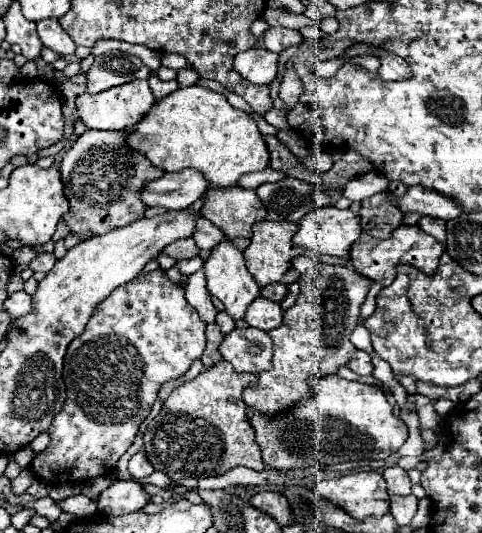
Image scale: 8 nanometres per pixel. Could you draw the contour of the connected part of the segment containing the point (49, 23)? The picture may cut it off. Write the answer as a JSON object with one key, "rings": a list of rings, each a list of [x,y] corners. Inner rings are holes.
{"rings":[[[48,18],[48,20],[40,20],[36,24],[38,36],[42,40],[42,44],[54,52],[58,52],[60,56],[68,56],[74,54],[74,42],[72,38],[66,34],[66,30],[60,26],[60,22],[56,18]]]}

